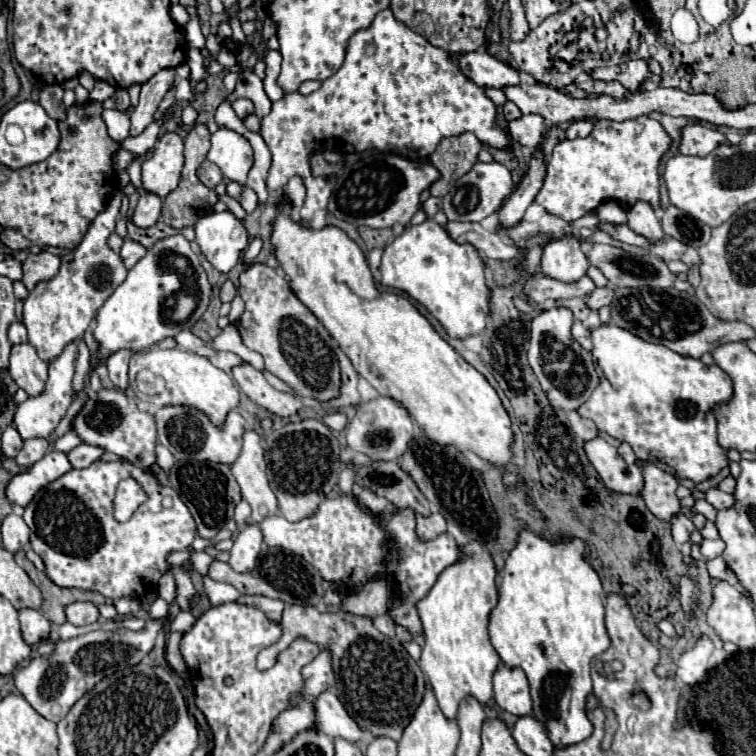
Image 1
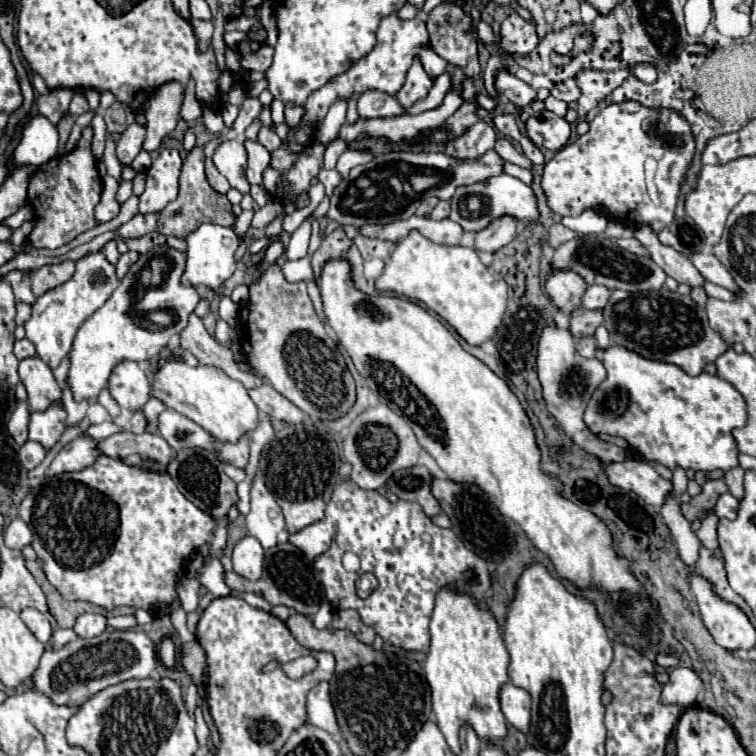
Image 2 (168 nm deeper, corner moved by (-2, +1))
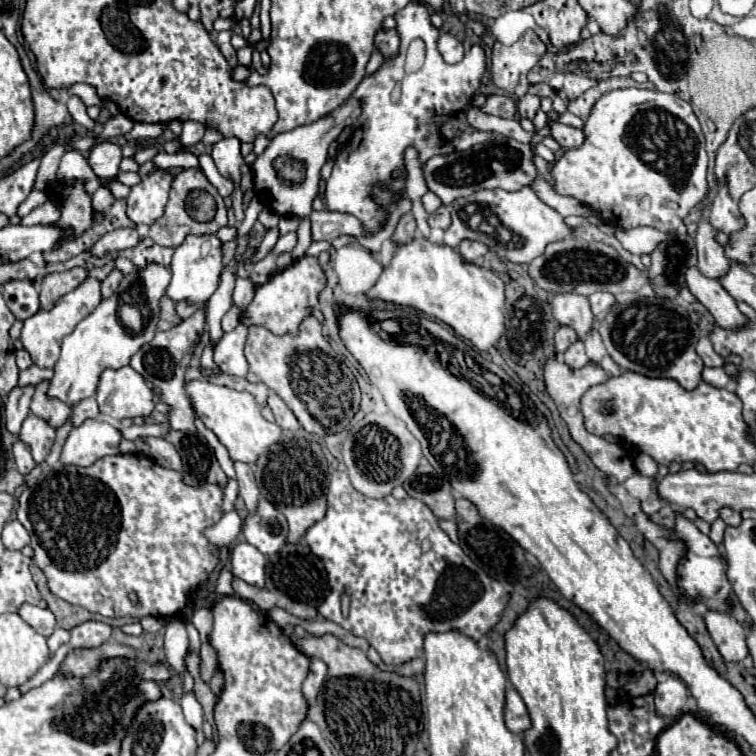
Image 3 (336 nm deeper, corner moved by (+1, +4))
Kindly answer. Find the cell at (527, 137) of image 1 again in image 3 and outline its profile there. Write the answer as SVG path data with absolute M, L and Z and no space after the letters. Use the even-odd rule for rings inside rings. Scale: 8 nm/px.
M551 118L549 122L547 122L547 126L549 126L549 136L561 146L561 148L577 148L577 146L581 146L583 144L583 140L585 140L585 136L583 136L583 132L581 130L577 130L577 128L571 128L571 126L567 126L567 124L561 124L561 122L557 122L555 118Z

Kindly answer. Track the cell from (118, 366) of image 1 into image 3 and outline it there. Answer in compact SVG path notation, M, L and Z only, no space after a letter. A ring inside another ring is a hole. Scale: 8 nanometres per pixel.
M125 366L125 368L119 368L119 370L107 368L101 376L101 380L99 380L97 402L99 402L99 410L103 414L109 414L115 420L149 416L153 412L153 390L143 380L143 376L139 372L135 372L131 366Z

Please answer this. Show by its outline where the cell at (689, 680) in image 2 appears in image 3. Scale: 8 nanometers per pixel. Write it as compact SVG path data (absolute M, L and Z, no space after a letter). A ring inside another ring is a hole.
M667 676L655 688L655 708L661 716L679 718L683 714L687 696L689 696L689 690L685 682L677 676Z

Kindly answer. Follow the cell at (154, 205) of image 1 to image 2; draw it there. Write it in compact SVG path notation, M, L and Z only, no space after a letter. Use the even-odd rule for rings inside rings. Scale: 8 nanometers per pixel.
M136 215L132 221L116 229L116 235L122 239L138 239L156 229L156 215Z

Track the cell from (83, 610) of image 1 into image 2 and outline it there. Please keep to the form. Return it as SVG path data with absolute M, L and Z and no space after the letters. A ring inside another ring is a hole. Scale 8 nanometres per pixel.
M84 613L76 619L74 631L78 637L96 637L102 631L108 629L106 617L104 615L96 615L96 613Z

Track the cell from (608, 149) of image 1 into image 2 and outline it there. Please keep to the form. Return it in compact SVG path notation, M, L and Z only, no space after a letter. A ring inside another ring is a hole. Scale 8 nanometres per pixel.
M622 101L622 103L610 103L606 105L592 121L590 121L590 131L580 135L576 141L568 143L566 147L562 147L552 161L548 161L544 165L544 175L542 175L542 189L548 197L548 205L552 211L556 211L558 215L566 217L566 215L580 215L584 209L594 209L602 215L606 215L608 219L614 219L614 221L622 221L622 223L628 223L628 225L648 225L654 233L662 231L662 227L668 227L672 221L674 221L674 211L676 211L676 203L678 203L678 195L680 195L680 185L686 177L686 171L692 163L692 157L694 157L694 151L696 151L696 135L692 133L692 127L690 123L676 111L676 109L648 109L644 105L640 105L638 101ZM648 159L654 159L654 163L648 163Z

